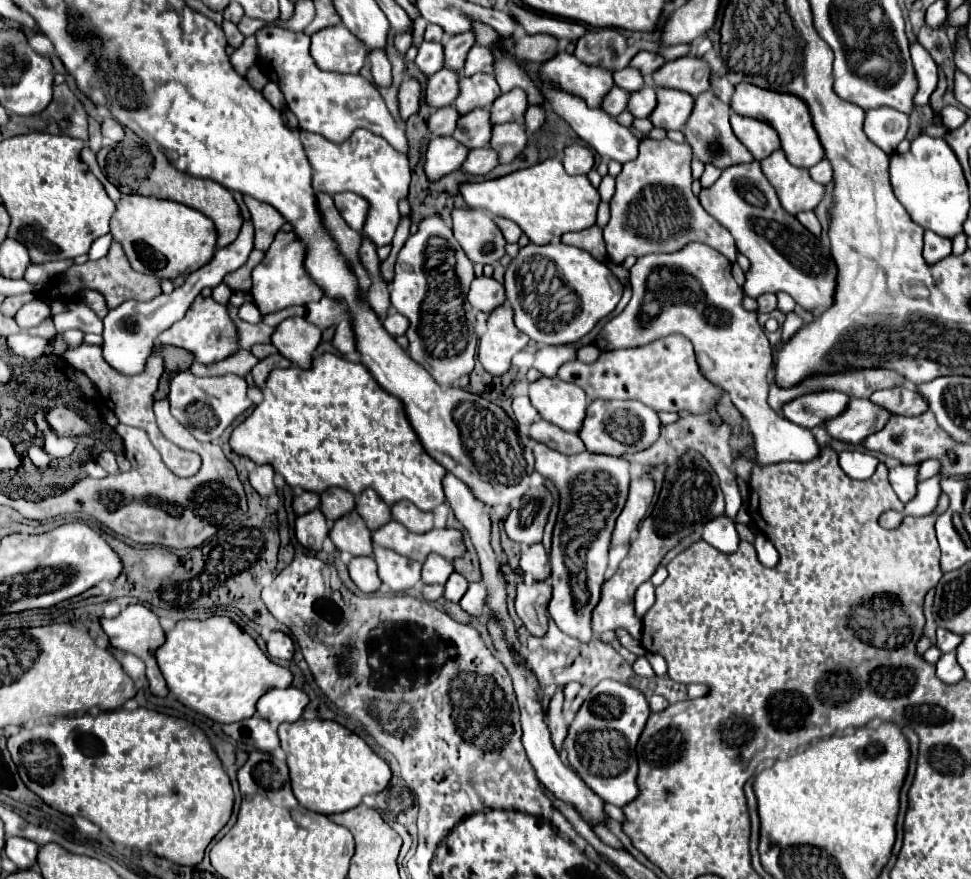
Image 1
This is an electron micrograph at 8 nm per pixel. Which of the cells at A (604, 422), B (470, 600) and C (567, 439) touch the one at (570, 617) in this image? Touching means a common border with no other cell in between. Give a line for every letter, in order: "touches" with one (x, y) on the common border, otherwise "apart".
A: touches (604, 453)
B: apart
C: touches (556, 450)

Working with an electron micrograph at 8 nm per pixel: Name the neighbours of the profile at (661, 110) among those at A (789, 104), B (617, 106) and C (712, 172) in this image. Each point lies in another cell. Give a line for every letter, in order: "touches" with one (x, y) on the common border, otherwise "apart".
A: apart
B: apart
C: apart

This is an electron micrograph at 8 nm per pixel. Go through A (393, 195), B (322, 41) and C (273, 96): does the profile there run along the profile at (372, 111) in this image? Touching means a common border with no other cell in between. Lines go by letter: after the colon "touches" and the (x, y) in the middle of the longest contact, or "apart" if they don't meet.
A: touches (352, 132)
B: touches (323, 69)
C: touches (280, 91)

